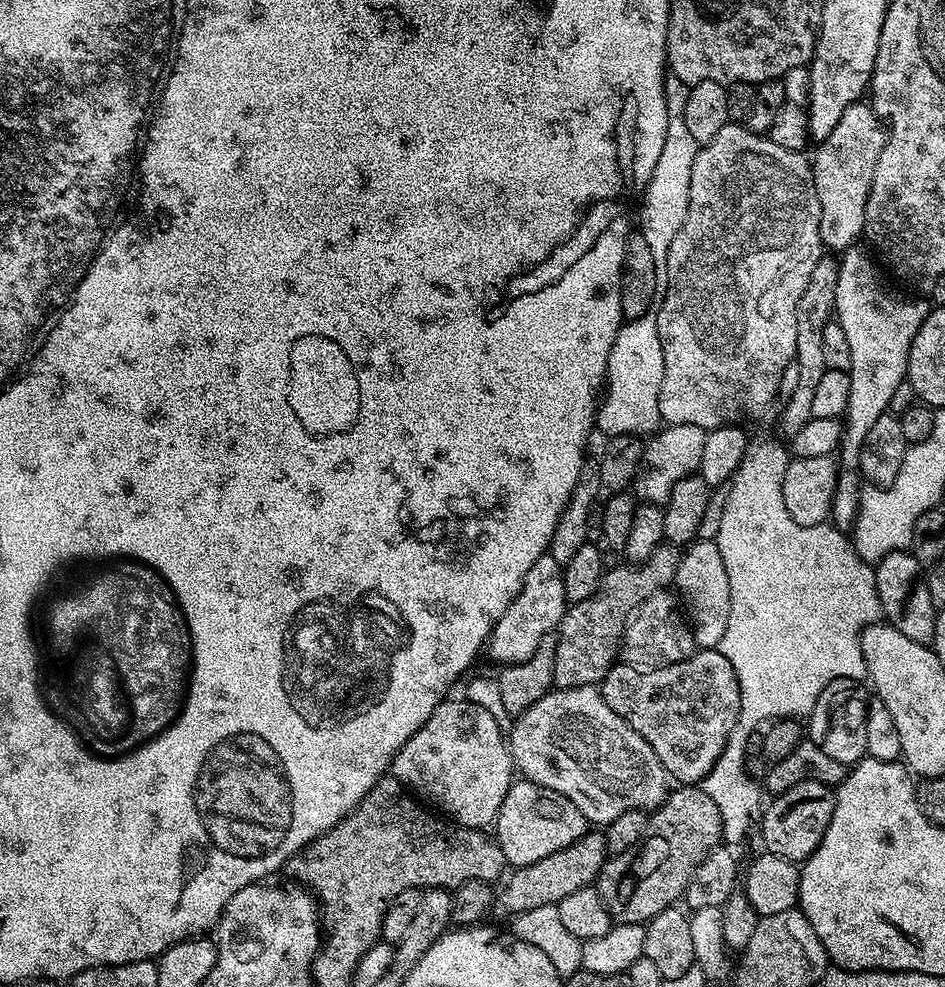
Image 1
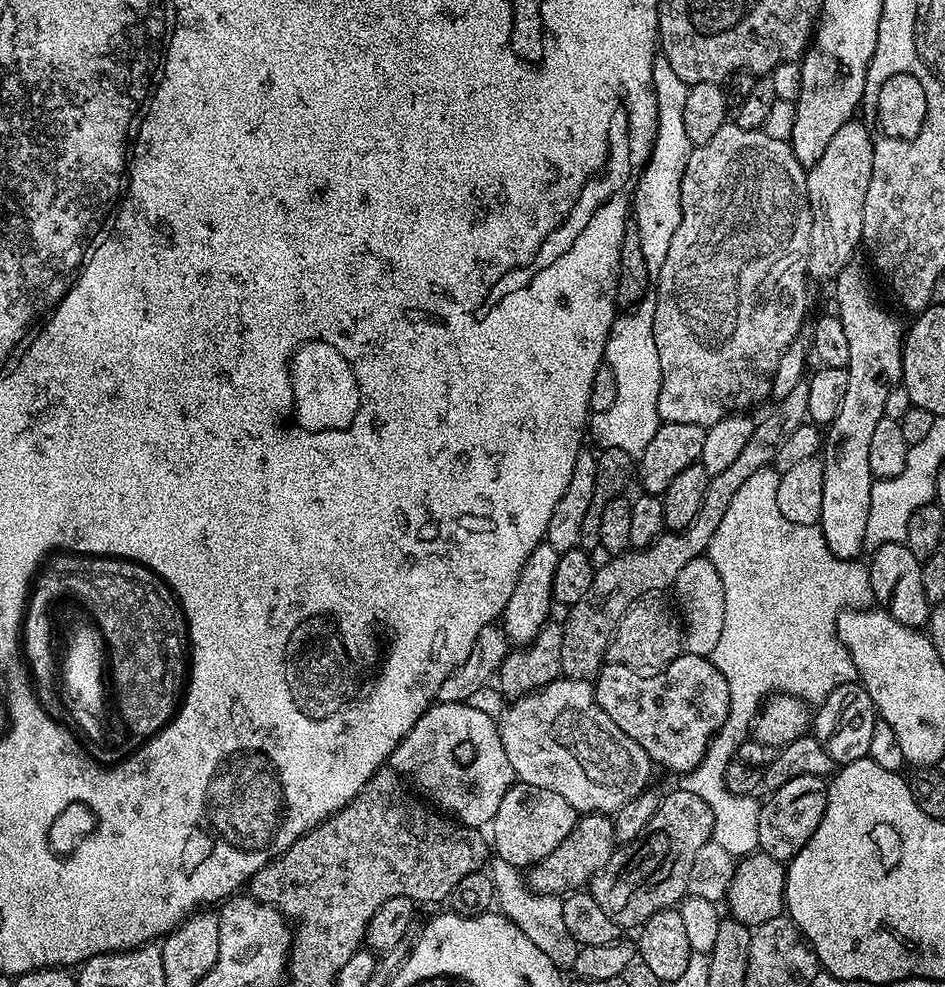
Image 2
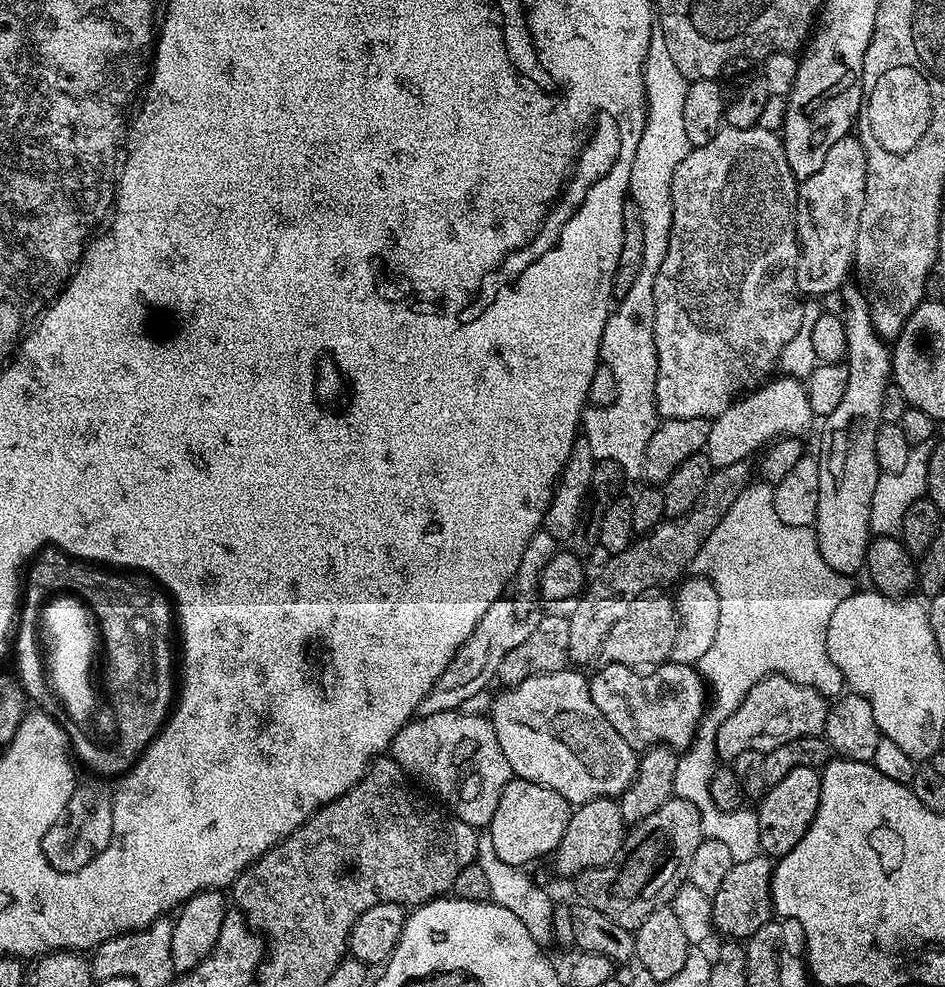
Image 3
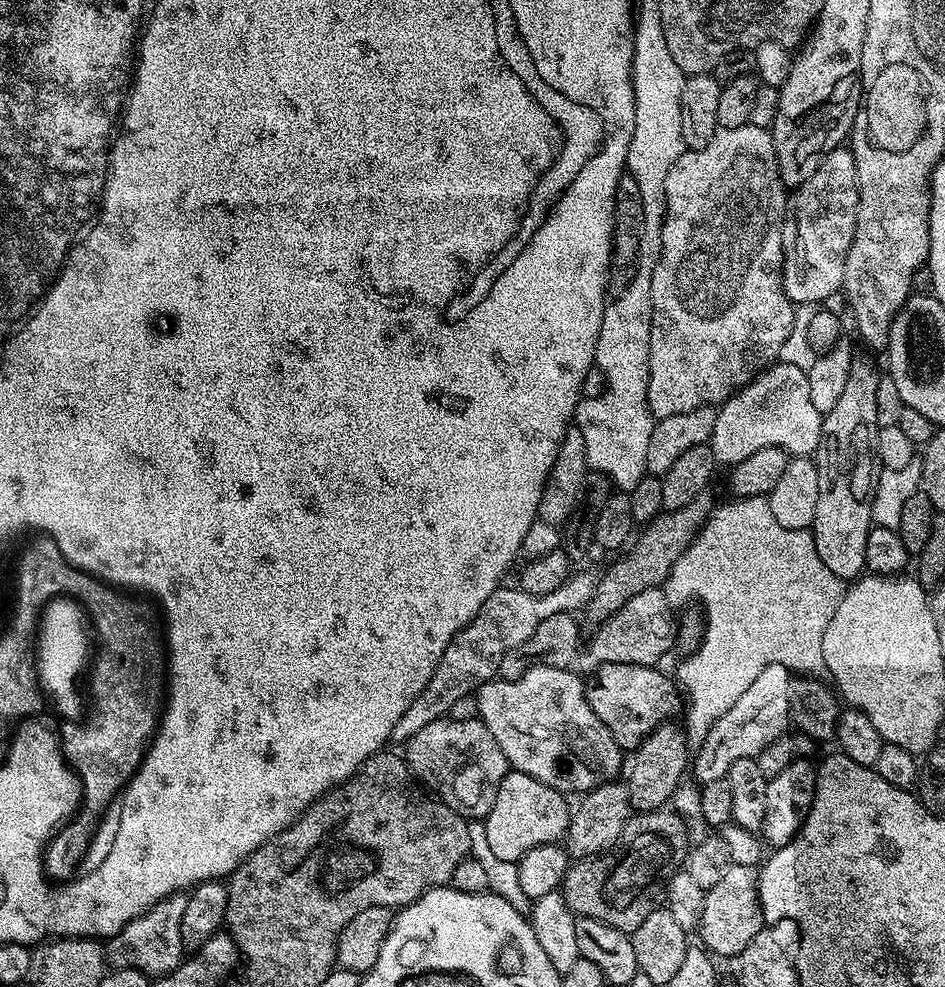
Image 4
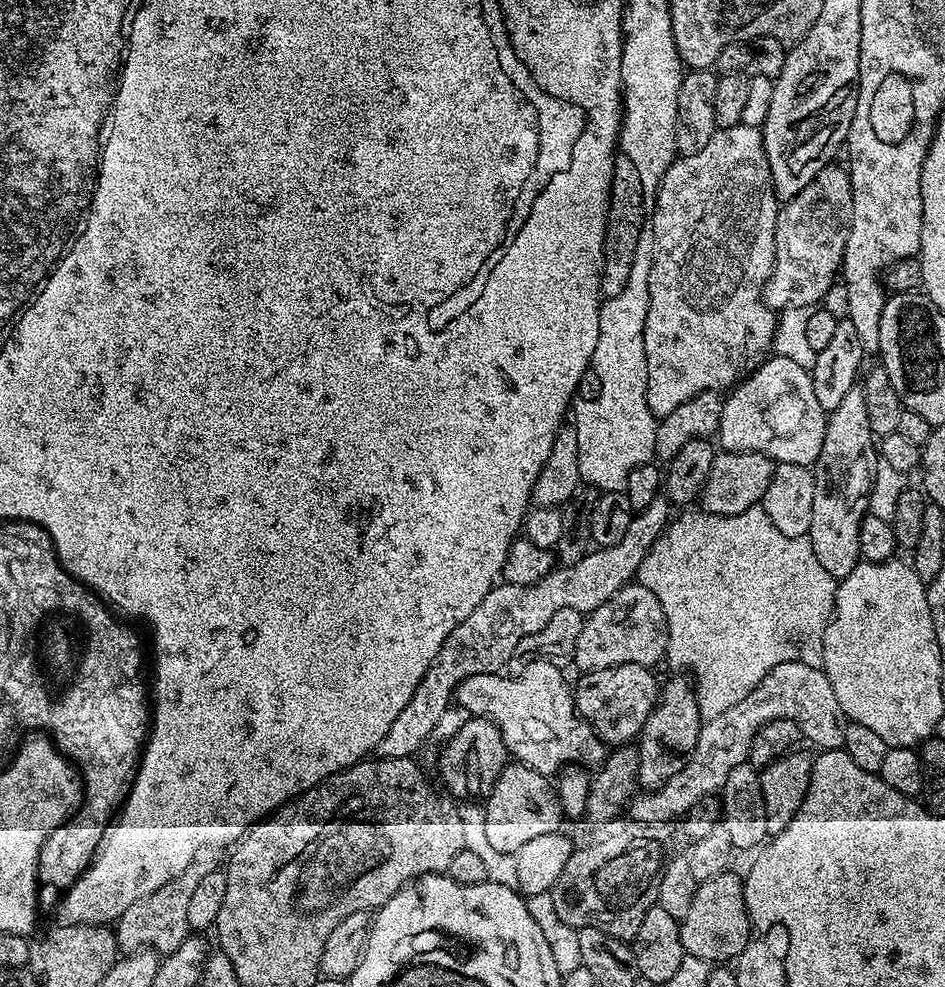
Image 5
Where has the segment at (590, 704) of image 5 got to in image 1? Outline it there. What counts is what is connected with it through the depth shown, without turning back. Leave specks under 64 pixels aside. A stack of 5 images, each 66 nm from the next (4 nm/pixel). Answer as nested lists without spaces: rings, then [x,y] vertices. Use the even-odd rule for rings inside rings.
[[[697,650],[690,659],[665,668],[641,670],[617,662],[598,687],[606,706],[610,706],[614,714],[618,714],[635,732],[642,734],[646,742],[650,742],[654,754],[658,754],[658,762],[662,762],[669,777],[684,786],[699,785],[704,776],[710,774],[730,738],[730,730],[734,730],[740,709],[740,691],[734,666],[730,666],[730,662],[726,662],[718,650]]]

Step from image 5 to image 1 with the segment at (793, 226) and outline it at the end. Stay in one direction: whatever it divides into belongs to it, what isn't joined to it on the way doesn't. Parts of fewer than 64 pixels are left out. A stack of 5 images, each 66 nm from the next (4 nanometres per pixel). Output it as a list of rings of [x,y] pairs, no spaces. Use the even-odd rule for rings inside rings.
[[[857,102],[848,107],[842,118],[838,118],[838,126],[830,130],[830,138],[822,141],[817,147],[820,149],[816,157],[811,157],[814,190],[820,207],[820,233],[825,249],[840,254],[864,236],[870,182],[874,182],[874,166],[878,166],[885,139],[885,125],[871,103]]]

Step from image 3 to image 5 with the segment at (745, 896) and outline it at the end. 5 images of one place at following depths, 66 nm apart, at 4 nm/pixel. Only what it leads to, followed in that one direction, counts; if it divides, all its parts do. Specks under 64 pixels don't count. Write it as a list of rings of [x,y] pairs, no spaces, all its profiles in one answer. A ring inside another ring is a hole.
[[[729,870],[721,876],[699,881],[690,910],[679,917],[682,946],[685,953],[694,958],[709,962],[732,962],[740,957],[749,940],[753,939],[754,929],[744,901],[744,881],[734,872]]]

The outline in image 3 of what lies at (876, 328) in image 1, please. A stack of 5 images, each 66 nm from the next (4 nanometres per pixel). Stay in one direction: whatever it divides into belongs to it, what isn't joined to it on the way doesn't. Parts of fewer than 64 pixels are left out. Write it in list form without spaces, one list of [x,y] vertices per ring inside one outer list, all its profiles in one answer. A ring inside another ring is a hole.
[[[848,282],[843,285],[844,304],[848,309],[842,312],[846,326],[846,342],[848,343],[848,377],[846,378],[846,391],[842,403],[835,408],[834,414],[823,417],[824,433],[820,436],[820,452],[818,459],[818,514],[816,515],[815,529],[818,550],[822,558],[826,558],[828,565],[841,572],[842,575],[852,578],[856,571],[864,568],[864,559],[868,542],[873,535],[870,526],[870,510],[874,502],[874,486],[878,486],[881,470],[878,458],[874,455],[874,438],[878,438],[878,430],[882,423],[882,402],[884,395],[892,380],[892,353],[889,345],[878,333],[868,309],[869,297],[855,283]]]

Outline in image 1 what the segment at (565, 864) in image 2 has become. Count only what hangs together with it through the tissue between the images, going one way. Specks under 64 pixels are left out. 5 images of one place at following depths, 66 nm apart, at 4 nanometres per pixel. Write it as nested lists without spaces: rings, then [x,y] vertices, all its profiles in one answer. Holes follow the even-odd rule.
[[[589,830],[585,836],[578,838],[566,850],[558,850],[558,854],[549,854],[530,866],[515,869],[503,881],[504,889],[498,892],[498,908],[507,914],[537,909],[538,906],[558,905],[566,894],[574,894],[574,890],[582,890],[595,885],[602,866],[608,861],[610,853],[603,831]]]

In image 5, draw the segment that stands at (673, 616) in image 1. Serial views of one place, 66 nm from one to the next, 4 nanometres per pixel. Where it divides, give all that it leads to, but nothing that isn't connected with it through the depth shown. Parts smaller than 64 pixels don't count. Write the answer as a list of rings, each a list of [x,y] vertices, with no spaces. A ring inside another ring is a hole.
[[[629,582],[615,592],[610,599],[602,602],[594,611],[587,613],[582,626],[582,634],[578,634],[578,646],[574,646],[572,660],[580,667],[581,673],[594,670],[606,670],[615,664],[642,664],[656,666],[665,659],[668,650],[668,627],[666,614],[662,610],[662,602],[656,595],[639,582]]]

